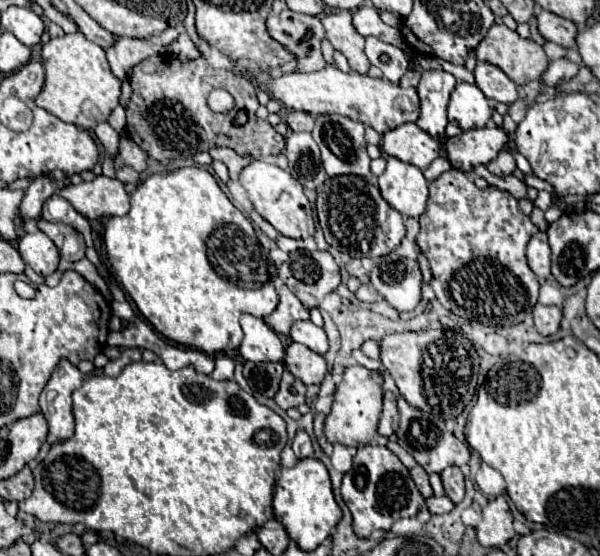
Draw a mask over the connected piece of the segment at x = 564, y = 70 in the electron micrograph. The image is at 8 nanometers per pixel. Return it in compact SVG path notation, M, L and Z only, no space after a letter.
M561 58L561 60L555 60L555 62L549 64L549 68L545 70L545 74L541 76L541 82L545 86L559 86L559 84L567 82L569 78L573 78L577 74L577 70L579 70L577 64Z

